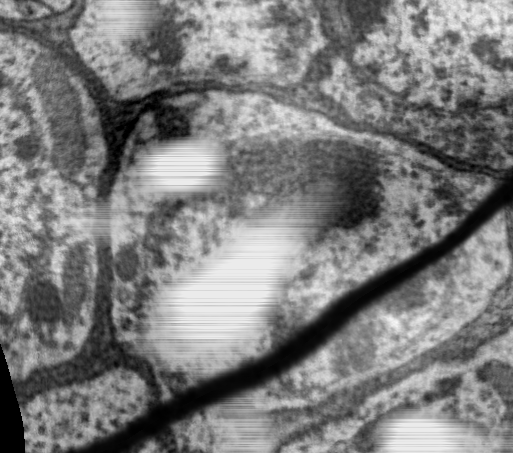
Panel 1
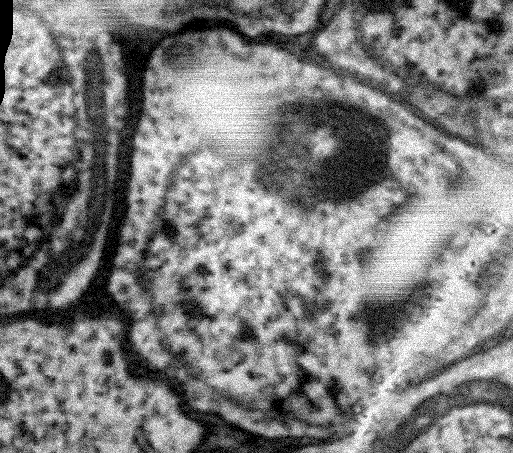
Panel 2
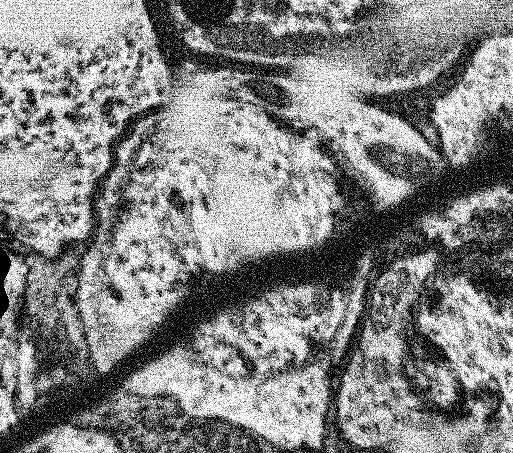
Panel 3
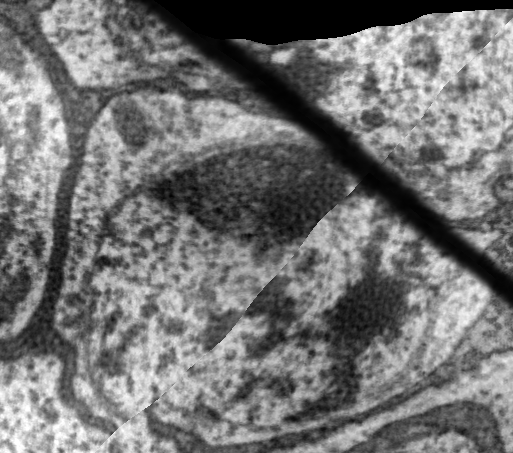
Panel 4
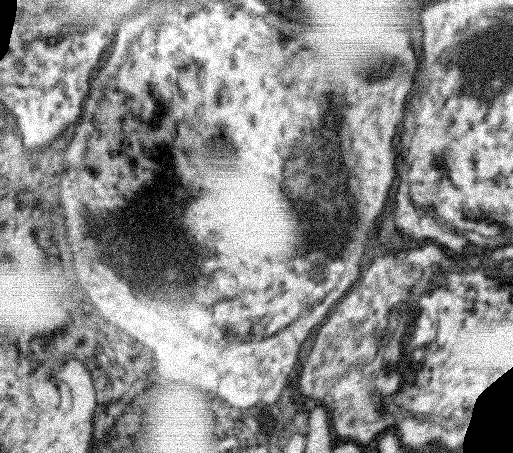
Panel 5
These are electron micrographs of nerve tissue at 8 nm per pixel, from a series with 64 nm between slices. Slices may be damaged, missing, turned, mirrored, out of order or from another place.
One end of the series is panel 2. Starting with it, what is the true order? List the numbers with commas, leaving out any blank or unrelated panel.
2, 4, 1, 3, 5

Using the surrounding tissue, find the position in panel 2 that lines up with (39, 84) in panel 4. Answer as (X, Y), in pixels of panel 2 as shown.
(94, 30)

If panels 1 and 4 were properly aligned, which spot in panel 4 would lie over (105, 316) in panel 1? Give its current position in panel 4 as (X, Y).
(53, 293)

